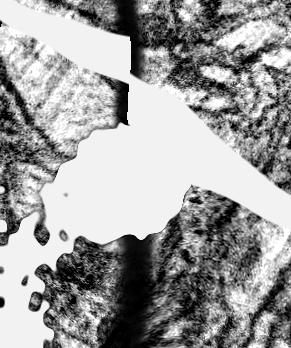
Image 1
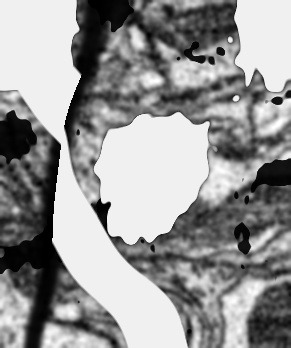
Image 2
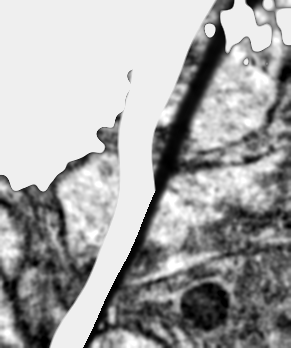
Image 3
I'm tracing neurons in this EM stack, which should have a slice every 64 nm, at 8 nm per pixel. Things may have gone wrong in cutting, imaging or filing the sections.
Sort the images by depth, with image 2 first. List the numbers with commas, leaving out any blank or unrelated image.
2, 1, 3

